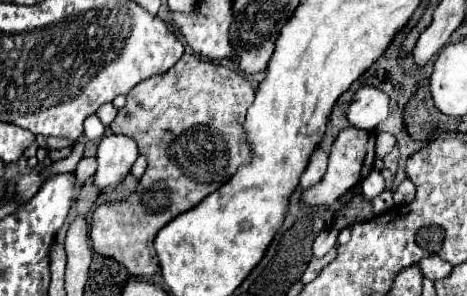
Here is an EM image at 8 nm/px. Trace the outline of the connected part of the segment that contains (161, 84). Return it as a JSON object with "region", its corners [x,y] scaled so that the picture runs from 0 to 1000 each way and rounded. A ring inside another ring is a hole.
{"region":[[[394,182],[381,216],[373,216],[355,250],[330,257],[304,284],[296,284],[274,324],[270,358],[253,372],[253,392],[236,419],[244,453],[278,459],[304,527],[317,534],[317,568],[300,601],[291,649],[266,676],[244,689],[214,689],[197,730],[193,811],[197,838],[231,872],[253,878],[274,905],[283,932],[321,939],[343,919],[338,865],[330,845],[334,784],[343,784],[364,743],[381,723],[428,689],[445,655],[463,649],[475,622],[484,622],[501,581],[535,547],[535,493],[522,453],[522,392],[535,351],[544,345],[544,304],[535,277],[501,236],[467,223],[450,203],[437,203],[415,182]]]}

